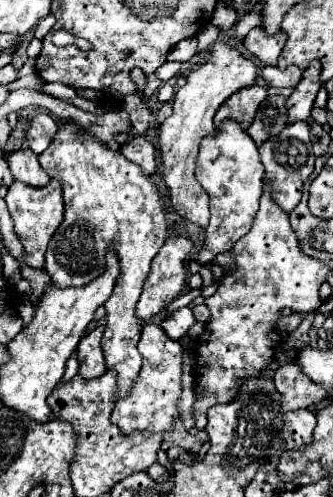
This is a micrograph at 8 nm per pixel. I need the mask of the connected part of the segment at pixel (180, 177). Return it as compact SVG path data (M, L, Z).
M214 43L210 51L210 61L200 65L196 71L192 71L186 77L186 85L180 87L178 93L174 95L172 101L174 113L160 125L158 147L162 161L162 179L170 191L172 207L180 217L192 221L202 229L208 227L210 211L208 211L208 195L194 177L200 141L208 135L216 135L214 115L218 107L236 91L254 85L254 79L256 79L256 67L252 61L244 59L236 51L236 47L230 47L226 43Z

